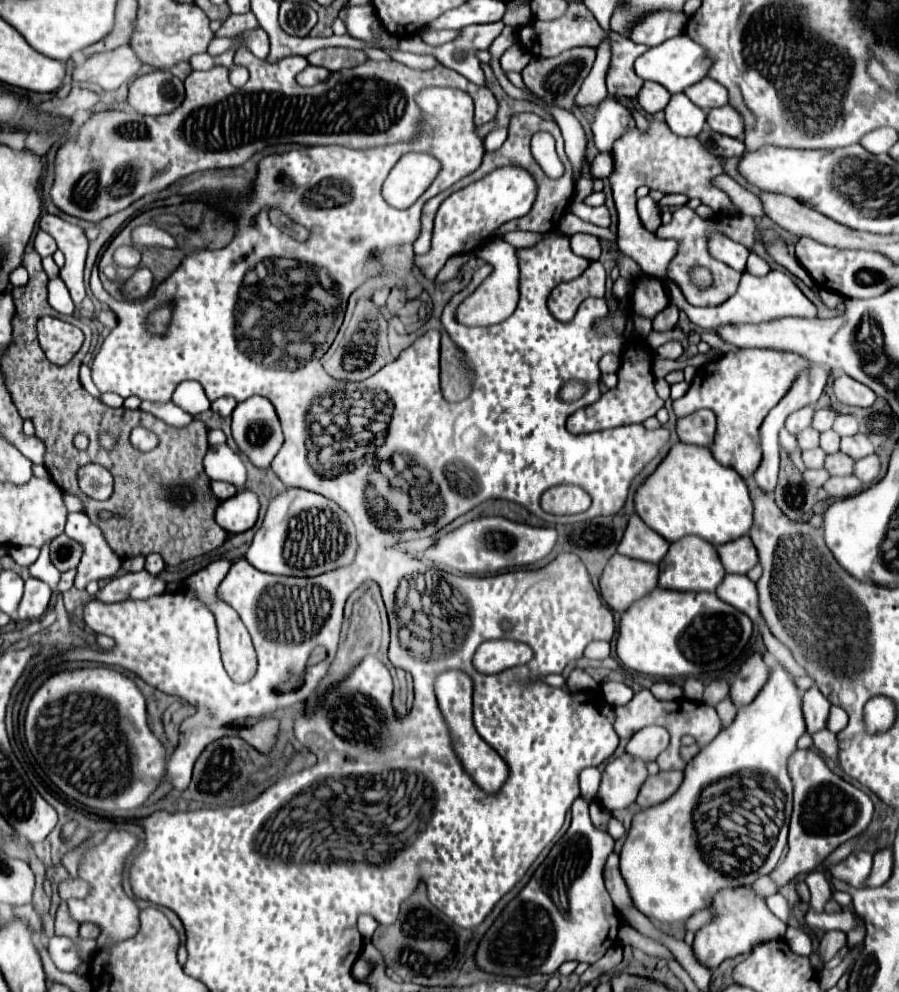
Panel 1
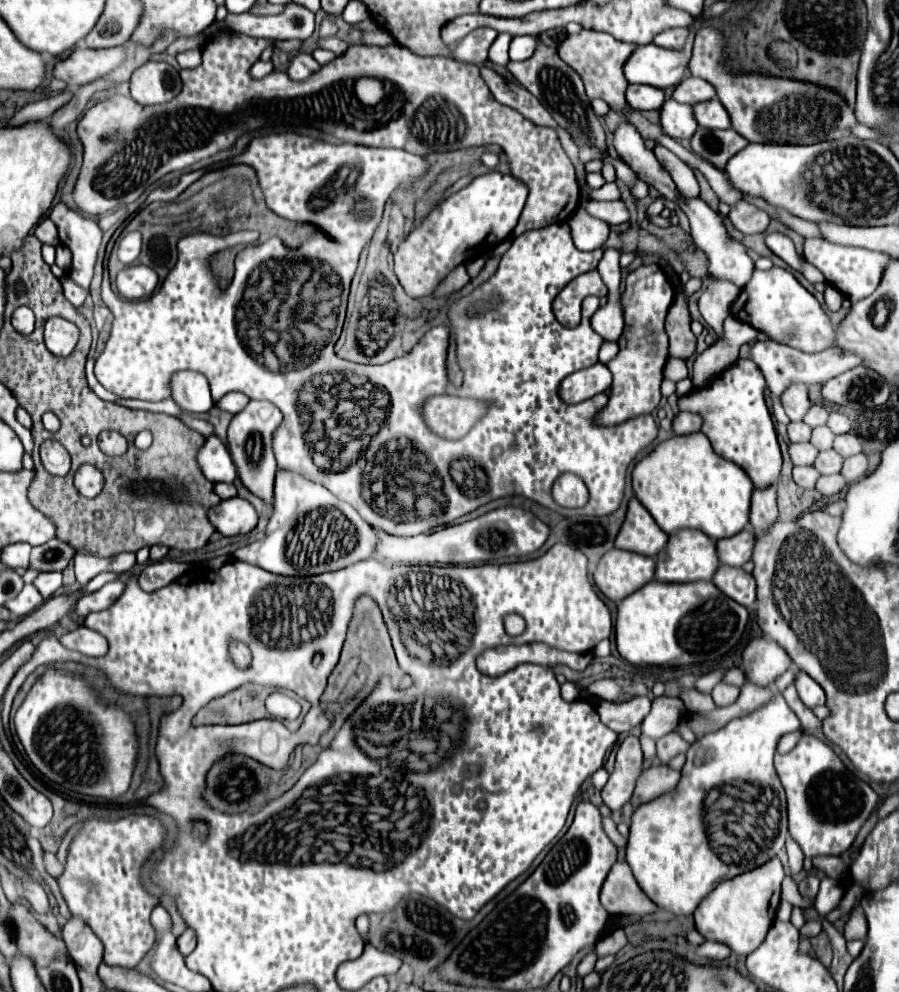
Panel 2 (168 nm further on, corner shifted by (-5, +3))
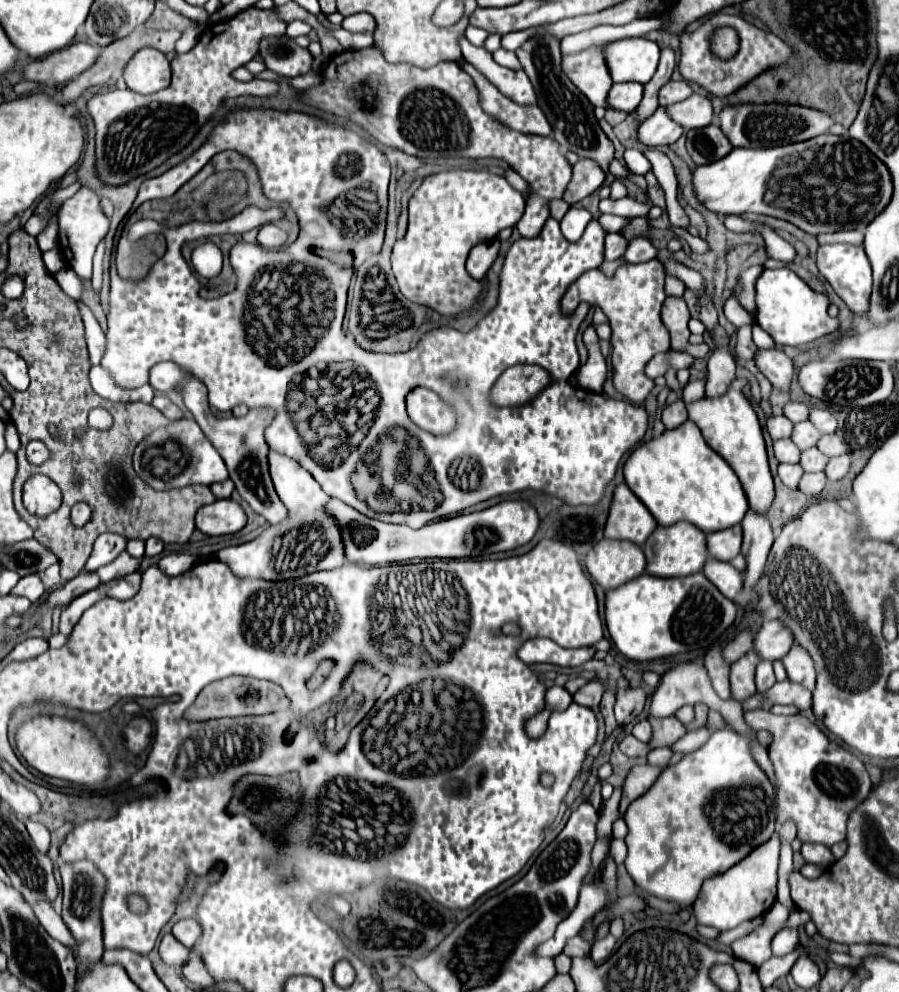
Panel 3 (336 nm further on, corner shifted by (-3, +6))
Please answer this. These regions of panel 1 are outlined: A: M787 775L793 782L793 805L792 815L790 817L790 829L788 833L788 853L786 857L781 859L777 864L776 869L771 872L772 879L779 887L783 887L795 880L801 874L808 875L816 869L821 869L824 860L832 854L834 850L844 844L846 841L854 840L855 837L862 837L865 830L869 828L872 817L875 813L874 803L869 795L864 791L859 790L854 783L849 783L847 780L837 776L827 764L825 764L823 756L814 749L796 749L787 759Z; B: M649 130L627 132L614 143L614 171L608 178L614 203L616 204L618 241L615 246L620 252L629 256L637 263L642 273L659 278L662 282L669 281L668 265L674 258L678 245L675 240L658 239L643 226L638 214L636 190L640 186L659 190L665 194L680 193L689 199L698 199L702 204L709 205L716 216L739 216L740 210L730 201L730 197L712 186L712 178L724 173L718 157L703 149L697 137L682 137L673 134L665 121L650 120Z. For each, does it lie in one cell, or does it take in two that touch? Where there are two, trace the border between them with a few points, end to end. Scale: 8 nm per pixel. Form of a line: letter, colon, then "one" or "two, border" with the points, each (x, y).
A: one
B: one

